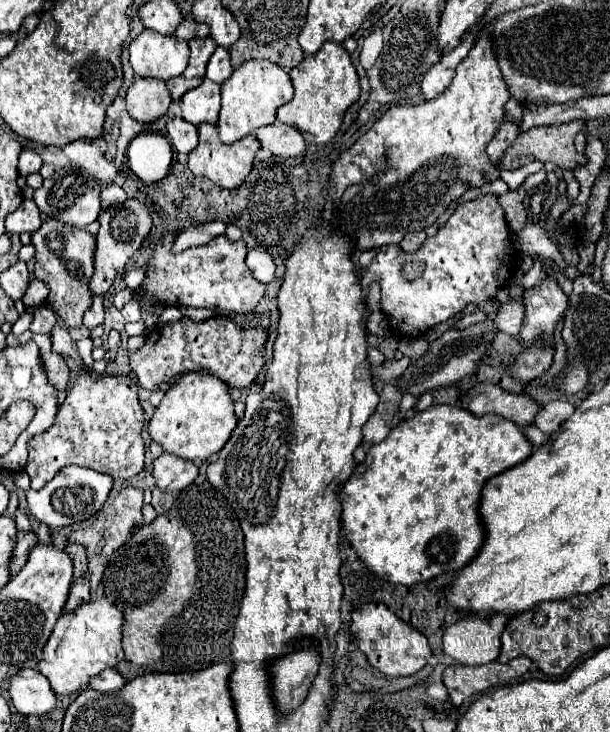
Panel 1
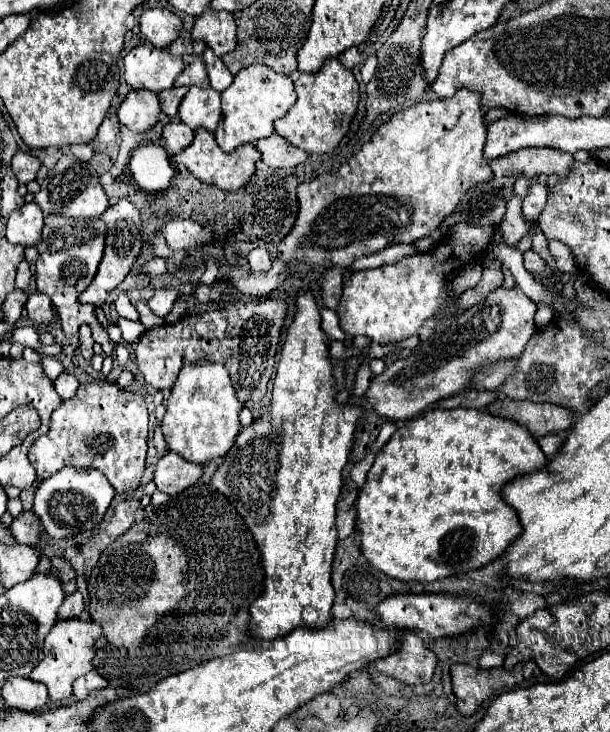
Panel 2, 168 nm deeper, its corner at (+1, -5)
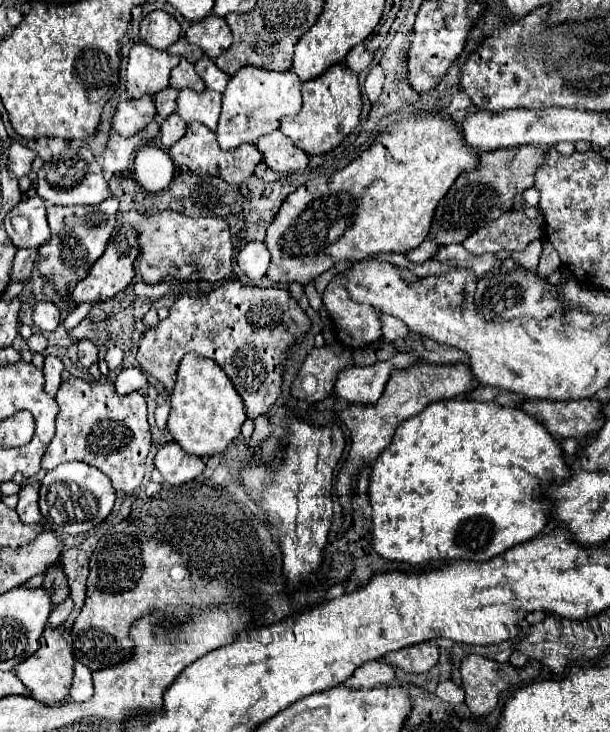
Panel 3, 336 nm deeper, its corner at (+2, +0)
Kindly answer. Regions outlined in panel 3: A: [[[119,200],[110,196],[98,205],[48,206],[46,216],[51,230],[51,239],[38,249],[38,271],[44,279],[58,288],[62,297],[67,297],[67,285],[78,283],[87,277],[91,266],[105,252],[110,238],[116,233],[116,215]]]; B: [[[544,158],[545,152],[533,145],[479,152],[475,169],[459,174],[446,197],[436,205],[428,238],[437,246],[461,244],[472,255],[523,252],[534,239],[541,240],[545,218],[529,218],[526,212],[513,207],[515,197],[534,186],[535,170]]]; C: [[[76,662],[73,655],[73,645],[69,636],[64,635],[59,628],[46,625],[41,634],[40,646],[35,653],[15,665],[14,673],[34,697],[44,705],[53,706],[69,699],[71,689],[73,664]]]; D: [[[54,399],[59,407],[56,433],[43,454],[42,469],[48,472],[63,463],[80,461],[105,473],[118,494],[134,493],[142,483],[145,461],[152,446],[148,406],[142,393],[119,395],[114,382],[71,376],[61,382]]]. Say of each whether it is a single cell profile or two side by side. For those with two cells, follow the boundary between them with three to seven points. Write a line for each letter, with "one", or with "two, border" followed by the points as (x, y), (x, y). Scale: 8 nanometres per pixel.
A: one
B: two, border (512, 210), (505, 210), (459, 243)
C: one
D: one

